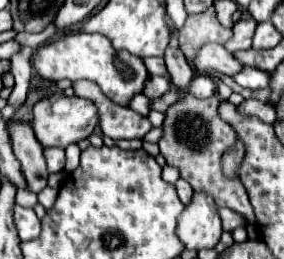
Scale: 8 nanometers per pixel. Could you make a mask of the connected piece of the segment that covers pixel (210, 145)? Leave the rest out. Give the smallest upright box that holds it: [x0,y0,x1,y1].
[159,95,255,223]

